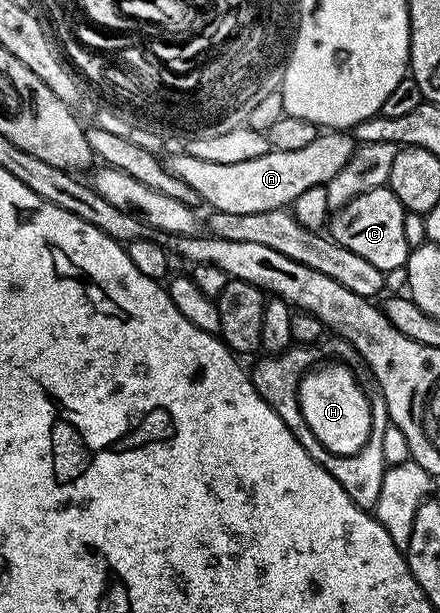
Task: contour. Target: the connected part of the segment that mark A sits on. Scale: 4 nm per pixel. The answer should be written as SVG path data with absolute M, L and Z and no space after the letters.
M328 129L320 138L310 141L306 149L298 149L288 155L269 153L254 157L249 163L234 165L214 165L201 163L198 157L180 153L166 163L174 177L192 186L205 204L214 205L218 211L269 211L292 205L296 195L305 193L312 186L325 186L336 171L348 162L354 150L351 134L340 129Z

